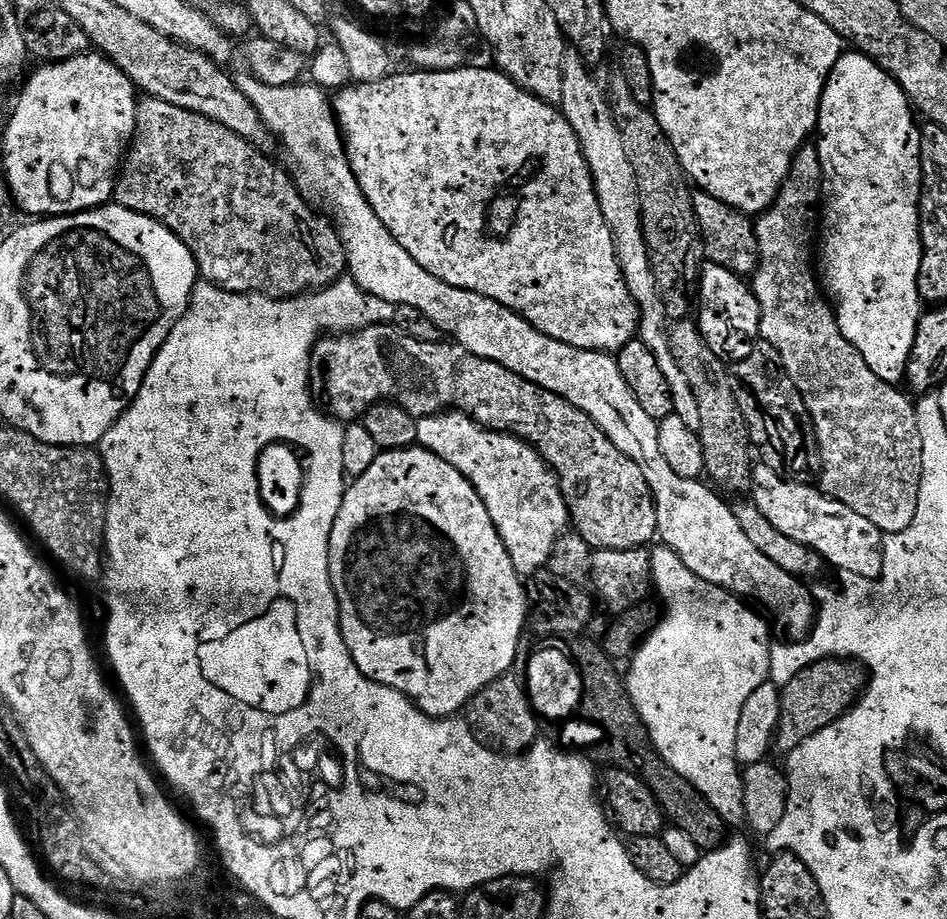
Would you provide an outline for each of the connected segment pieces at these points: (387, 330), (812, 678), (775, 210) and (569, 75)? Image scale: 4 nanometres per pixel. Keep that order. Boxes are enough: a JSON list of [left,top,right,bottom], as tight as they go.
[[310,323,657,550],[774,660,865,754],[750,143,922,533],[559,51,699,432]]

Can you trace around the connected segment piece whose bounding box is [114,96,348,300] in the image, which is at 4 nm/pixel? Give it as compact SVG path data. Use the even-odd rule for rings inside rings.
M144 96L136 106L136 135L132 137L130 151L125 155L117 175L114 200L122 208L129 208L143 216L151 216L152 219L167 226L188 247L196 263L197 273L207 283L217 284L224 292L269 296L272 300L291 300L294 296L319 292L321 288L329 288L331 284L336 283L347 273L348 259L335 223L327 215L324 217L316 213L319 211L296 189L296 181L285 169L283 172L271 160L272 158L271 155L261 152L253 144L243 140L238 134L234 134L234 130L226 130L226 126L210 118L202 118L202 114L194 114L185 108L170 106L170 102L162 102L156 96Z

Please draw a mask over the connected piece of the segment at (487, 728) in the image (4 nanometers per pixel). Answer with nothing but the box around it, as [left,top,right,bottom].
[466,674,538,754]

